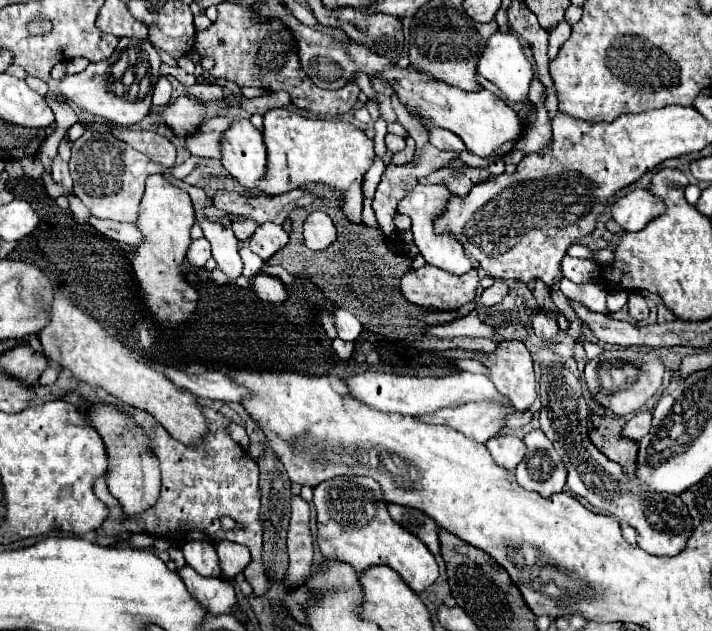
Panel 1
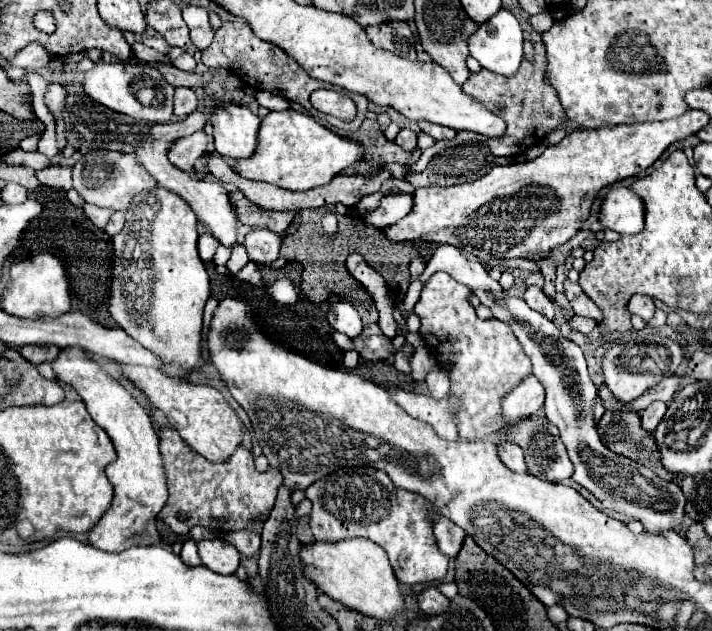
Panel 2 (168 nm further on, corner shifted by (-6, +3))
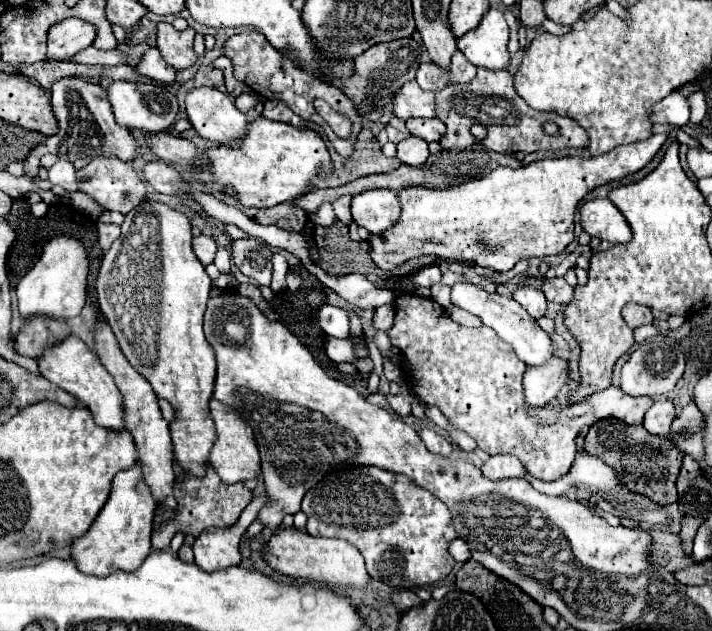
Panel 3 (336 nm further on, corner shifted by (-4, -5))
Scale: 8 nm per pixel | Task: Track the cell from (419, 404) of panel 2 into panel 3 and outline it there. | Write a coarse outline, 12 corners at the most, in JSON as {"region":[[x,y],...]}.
{"region":[[421,428],[427,450],[451,456],[453,444],[433,428]]}

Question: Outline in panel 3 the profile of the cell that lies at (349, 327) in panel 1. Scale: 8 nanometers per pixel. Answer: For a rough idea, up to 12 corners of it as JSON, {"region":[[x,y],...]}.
{"region":[[325,304],[319,326],[329,336],[349,336],[349,314]]}

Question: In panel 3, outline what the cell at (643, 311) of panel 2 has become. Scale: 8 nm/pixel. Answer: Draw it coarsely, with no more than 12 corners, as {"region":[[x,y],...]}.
{"region":[[627,304],[623,318],[631,328],[651,324],[651,310],[643,304]]}

